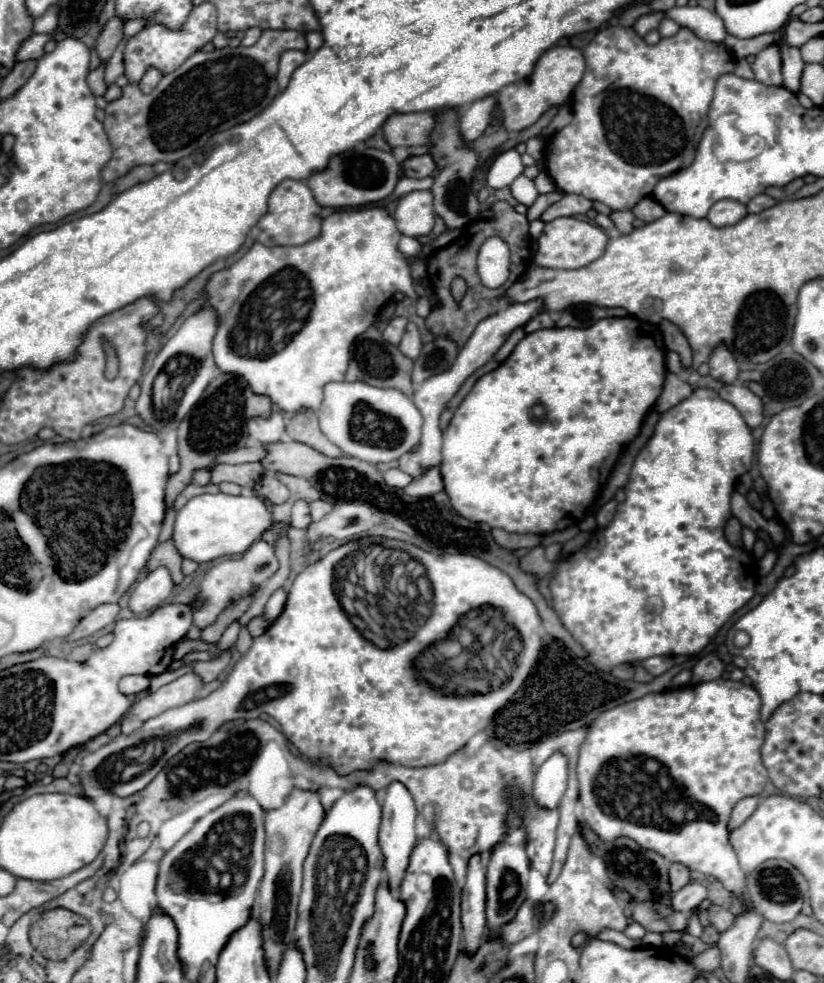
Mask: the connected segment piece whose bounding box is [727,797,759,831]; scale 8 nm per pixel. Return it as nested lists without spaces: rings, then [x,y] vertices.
[[[745,797],[745,799],[741,799],[741,801],[733,807],[733,813],[731,813],[731,817],[729,817],[727,829],[729,829],[729,831],[737,829],[737,827],[755,811],[757,805],[759,805],[759,797]]]

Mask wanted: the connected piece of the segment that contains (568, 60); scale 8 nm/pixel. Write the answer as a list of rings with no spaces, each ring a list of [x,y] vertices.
[[[551,47],[535,63],[533,73],[517,83],[511,83],[499,91],[499,109],[503,113],[503,129],[509,133],[523,131],[531,127],[547,109],[567,103],[575,85],[581,81],[585,71],[585,61],[575,47]]]

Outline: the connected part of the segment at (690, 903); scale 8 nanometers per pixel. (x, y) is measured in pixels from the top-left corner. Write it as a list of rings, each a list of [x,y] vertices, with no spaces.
[[[689,883],[671,897],[671,907],[675,911],[687,913],[687,911],[695,909],[705,897],[707,897],[707,889],[701,883]]]

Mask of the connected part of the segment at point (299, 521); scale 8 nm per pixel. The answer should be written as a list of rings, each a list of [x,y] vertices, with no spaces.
[[[305,499],[297,501],[293,505],[293,515],[291,515],[291,525],[299,529],[307,529],[311,525],[311,515],[309,515],[309,503]]]

